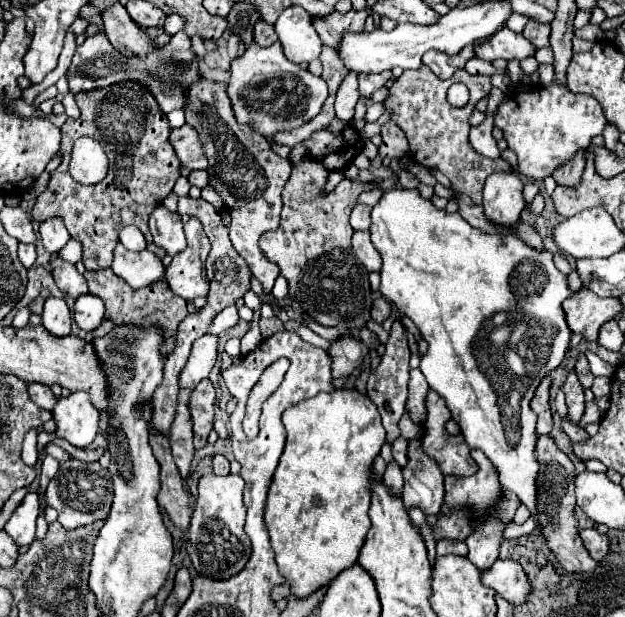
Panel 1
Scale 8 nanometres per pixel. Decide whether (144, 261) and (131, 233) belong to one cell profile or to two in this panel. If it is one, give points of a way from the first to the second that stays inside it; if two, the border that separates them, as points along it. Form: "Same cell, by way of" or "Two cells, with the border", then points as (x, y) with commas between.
Two cells, with the border (119, 241), (127, 250), (130, 250), (131, 252), (140, 252), (140, 250), (147, 249)

